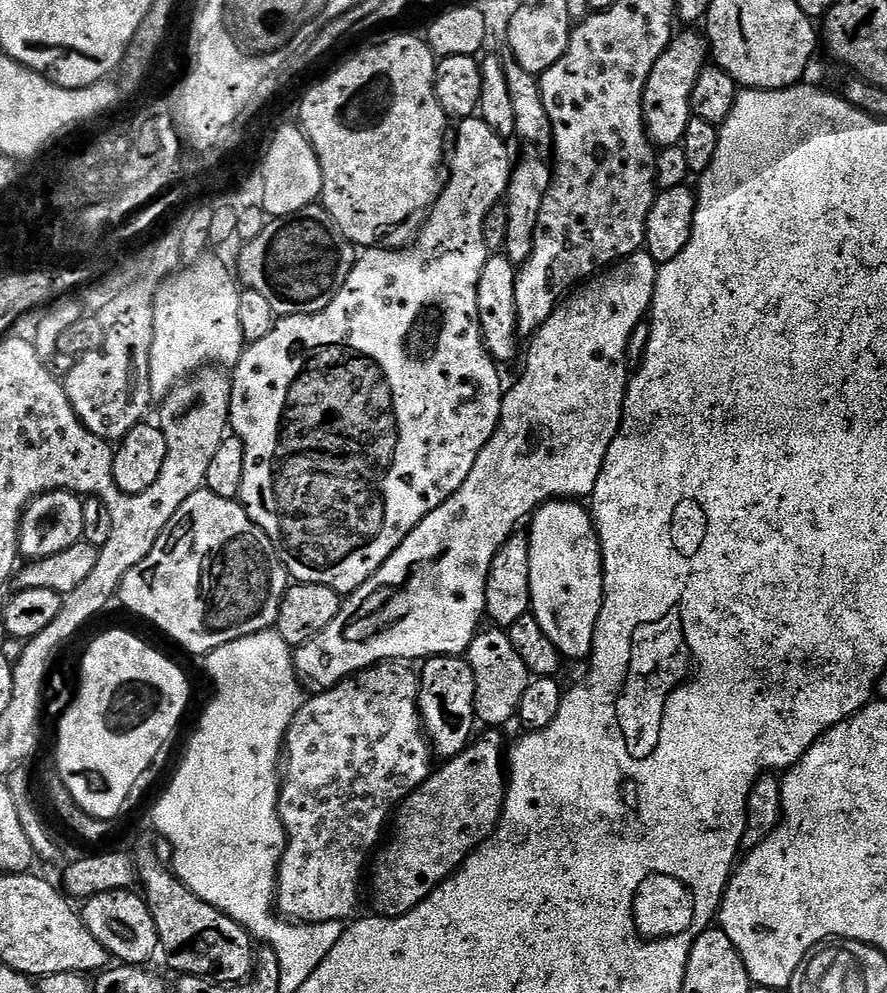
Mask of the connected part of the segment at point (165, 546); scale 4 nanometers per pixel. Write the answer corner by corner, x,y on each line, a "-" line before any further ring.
192,490
189,491
186,502
182,502
182,506
178,506
178,514
174,514
174,518
170,518
170,522
162,530
158,542
154,542
154,550
150,550
150,554
146,554
146,558
142,558
142,562
138,562
138,566
134,566
122,578
118,600
124,603
134,615
141,616
144,620
149,620
156,628
161,628
174,643
181,644
186,651
207,654
218,646
226,646
226,642
234,642
238,638
246,638
250,634
269,631
276,623
280,607
282,606
284,591
288,589
289,583
288,570
281,564
280,556
276,552
276,547
272,545
271,538
250,519
243,504
236,500
218,498
218,494
207,490

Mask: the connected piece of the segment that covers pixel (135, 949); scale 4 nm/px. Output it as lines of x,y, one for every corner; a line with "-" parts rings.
132,890
103,892
91,896
83,905
84,924
98,938
100,945
107,950
109,957
118,959
128,966
144,966
160,948
160,939
156,933
156,923
148,909
148,902
143,895

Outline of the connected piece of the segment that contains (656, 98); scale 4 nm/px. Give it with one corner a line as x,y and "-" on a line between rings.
681,31
658,58
652,76
647,82
644,98
645,128
649,139
657,147
681,145
686,128
694,118
692,101
698,80
706,68
704,59
709,59
710,56
709,45
705,37
701,36
696,32

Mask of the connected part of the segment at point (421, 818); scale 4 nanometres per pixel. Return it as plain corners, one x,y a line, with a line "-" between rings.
496,730
485,731
485,736
477,739
475,742
468,745
463,752
457,754
457,756
445,759
444,764
435,769
432,775
428,777
425,784
422,785
418,790
414,790
411,794
402,801
399,808
396,809
394,813
394,824
397,824
396,833
392,836
392,841
388,845
385,843
383,845
384,853
380,856
380,861
376,864
376,869
371,869
370,880
372,876
372,904
377,913
382,916
387,916
389,918
394,916
404,916
410,910
414,910
418,905
428,897
429,894
435,890
443,880
447,880
452,873
457,872
459,868
464,864
464,859
472,851
477,848
477,846
485,844
489,838
494,834
494,830
500,824
500,815
504,813
504,794
506,791
506,756
502,751
500,753
500,747
503,746
504,740
499,736
501,734

